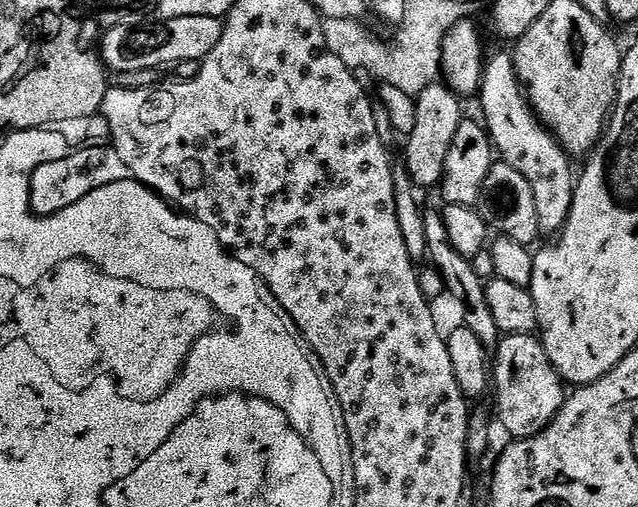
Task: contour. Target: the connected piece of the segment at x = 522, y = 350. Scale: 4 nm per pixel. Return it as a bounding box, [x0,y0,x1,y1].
[492,334,567,439]

